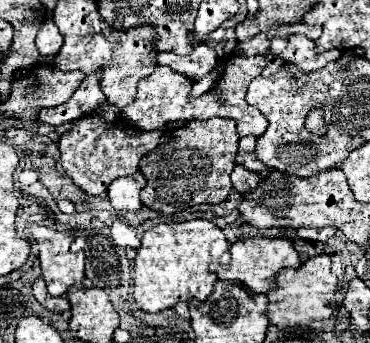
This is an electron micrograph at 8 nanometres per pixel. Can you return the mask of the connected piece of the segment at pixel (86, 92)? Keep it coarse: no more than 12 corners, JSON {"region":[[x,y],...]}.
{"region":[[101,72],[87,74],[69,102],[41,108],[41,122],[67,124],[105,102]]}

